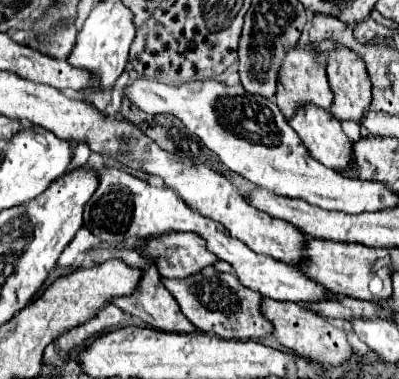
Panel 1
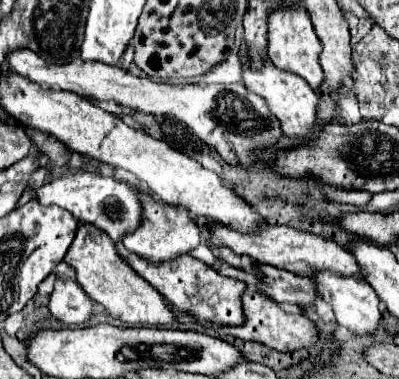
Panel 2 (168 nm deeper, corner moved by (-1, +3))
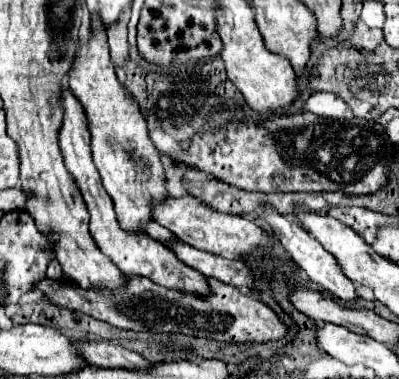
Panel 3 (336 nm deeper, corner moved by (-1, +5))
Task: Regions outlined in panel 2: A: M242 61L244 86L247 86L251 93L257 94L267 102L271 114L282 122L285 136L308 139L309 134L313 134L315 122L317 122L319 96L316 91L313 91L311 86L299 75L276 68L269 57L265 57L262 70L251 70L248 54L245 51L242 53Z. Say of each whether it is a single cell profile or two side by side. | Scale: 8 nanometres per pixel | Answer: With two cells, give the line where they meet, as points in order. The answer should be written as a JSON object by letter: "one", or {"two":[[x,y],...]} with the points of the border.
{"A":"one"}

